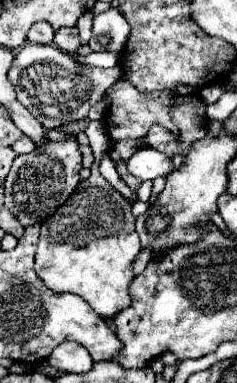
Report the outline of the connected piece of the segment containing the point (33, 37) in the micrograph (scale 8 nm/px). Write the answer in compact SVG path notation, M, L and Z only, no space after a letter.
M39 21L39 23L35 23L35 25L29 29L27 39L29 39L31 43L43 43L43 45L49 45L49 43L53 43L53 33L55 33L55 29L53 29L49 23Z

